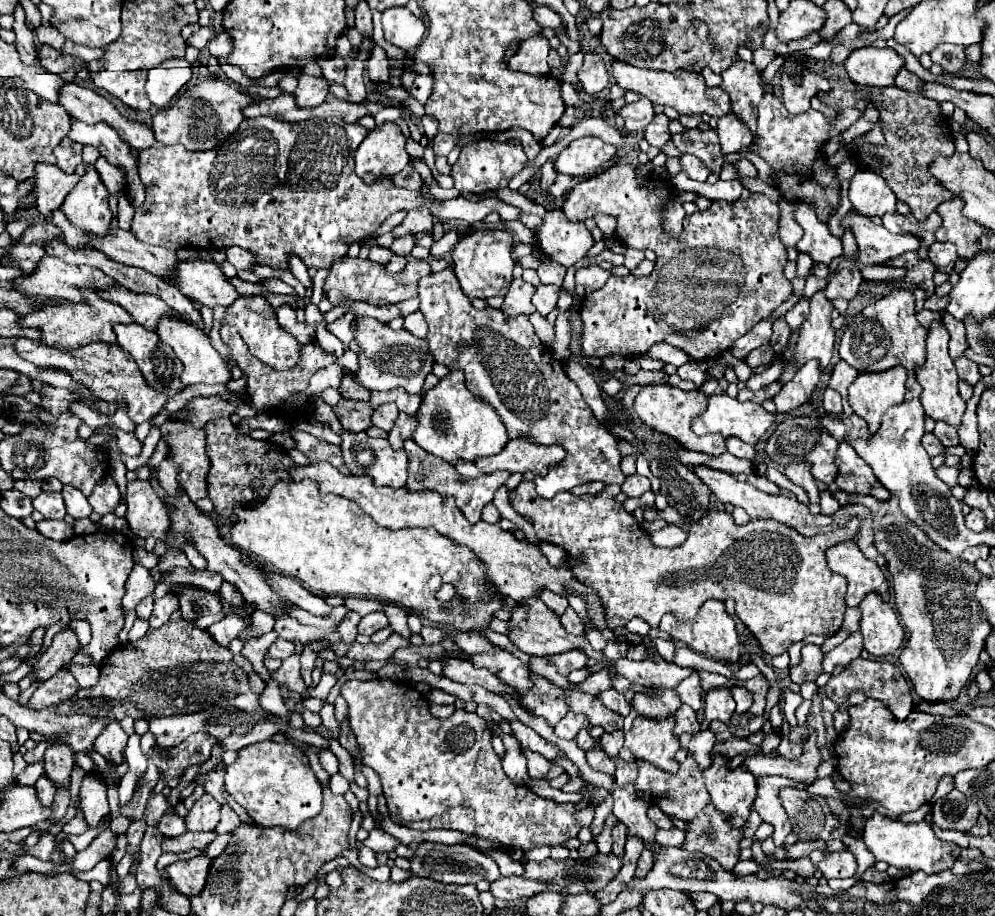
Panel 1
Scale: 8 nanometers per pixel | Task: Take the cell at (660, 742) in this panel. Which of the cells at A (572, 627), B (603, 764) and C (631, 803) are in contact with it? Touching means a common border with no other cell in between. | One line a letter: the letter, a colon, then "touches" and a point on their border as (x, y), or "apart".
A: apart
B: apart
C: apart

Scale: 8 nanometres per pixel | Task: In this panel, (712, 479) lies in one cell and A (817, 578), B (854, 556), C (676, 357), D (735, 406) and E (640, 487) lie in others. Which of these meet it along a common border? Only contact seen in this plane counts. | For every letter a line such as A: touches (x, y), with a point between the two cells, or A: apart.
A: touches (813, 534)
B: touches (867, 556)
C: apart
D: apart
E: apart

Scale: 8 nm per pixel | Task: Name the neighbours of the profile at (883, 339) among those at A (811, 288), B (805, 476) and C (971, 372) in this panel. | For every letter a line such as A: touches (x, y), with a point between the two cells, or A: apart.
A: apart
B: apart
C: apart

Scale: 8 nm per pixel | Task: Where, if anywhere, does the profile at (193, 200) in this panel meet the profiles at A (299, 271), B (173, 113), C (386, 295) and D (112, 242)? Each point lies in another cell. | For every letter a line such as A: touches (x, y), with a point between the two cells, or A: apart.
A: touches (298, 258)
B: touches (200, 150)
C: touches (338, 258)
D: touches (148, 242)

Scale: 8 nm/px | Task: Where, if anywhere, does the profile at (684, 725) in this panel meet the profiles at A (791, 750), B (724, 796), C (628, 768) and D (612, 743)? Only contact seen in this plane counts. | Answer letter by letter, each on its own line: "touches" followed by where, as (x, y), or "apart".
A: apart
B: apart
C: apart
D: apart

